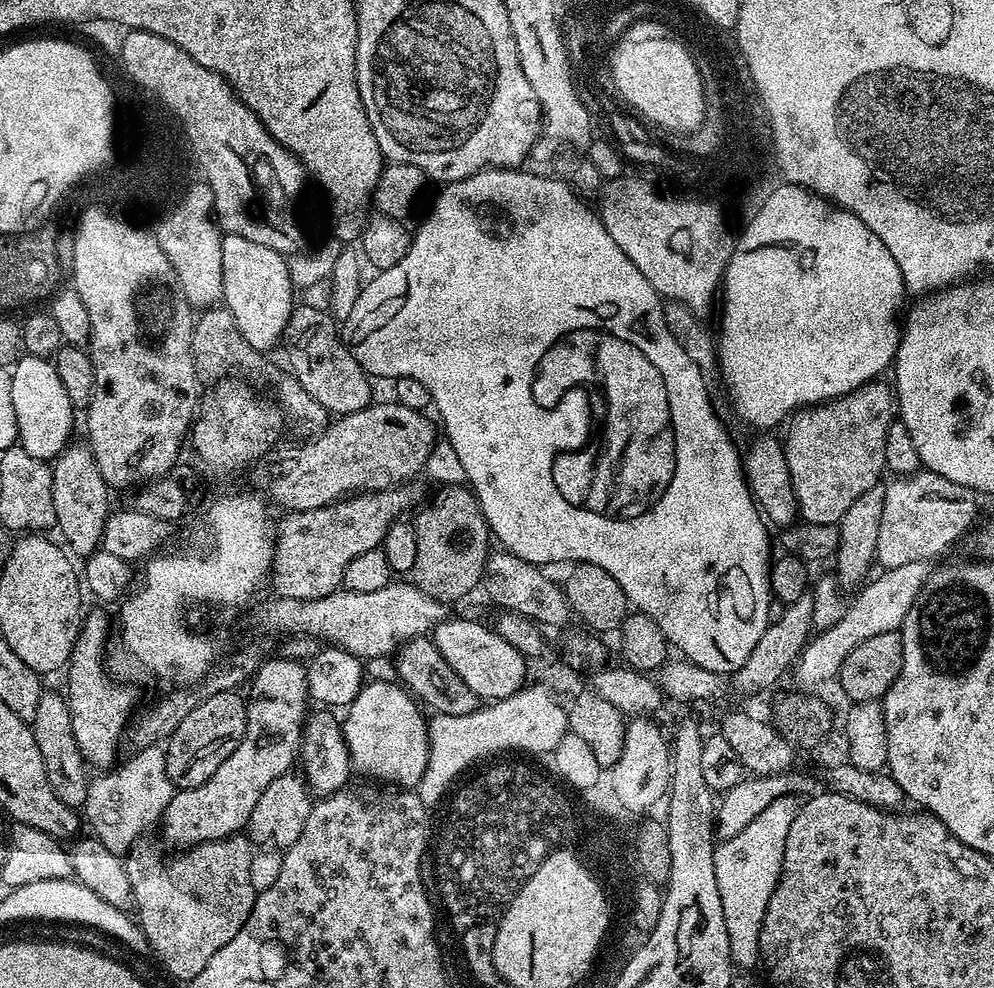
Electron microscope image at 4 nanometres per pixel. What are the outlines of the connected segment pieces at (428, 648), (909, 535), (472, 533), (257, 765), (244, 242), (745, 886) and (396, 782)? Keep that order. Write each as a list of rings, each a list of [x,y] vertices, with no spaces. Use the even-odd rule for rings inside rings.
[[[419,636],[401,644],[395,653],[395,660],[396,672],[400,675],[398,678],[403,687],[417,701],[425,705],[428,703],[433,708],[431,710],[433,713],[442,716],[461,716],[475,712],[481,707],[480,697],[474,694],[474,690],[470,690],[470,686],[466,686],[466,682],[462,682],[462,678],[458,678],[454,666],[450,666],[450,662],[442,658],[442,654],[428,636]]]
[[[921,470],[916,472],[912,476],[901,476],[893,479],[886,487],[886,503],[882,509],[882,527],[878,534],[878,550],[876,551],[876,564],[881,569],[887,569],[890,567],[896,567],[901,565],[908,565],[909,562],[922,562],[923,560],[935,561],[935,556],[940,556],[944,552],[944,548],[948,548],[972,523],[976,520],[976,500],[978,500],[977,493],[973,492],[971,488],[962,486],[958,482],[950,482],[950,478],[942,478],[942,474],[937,472],[929,472],[927,470]]]
[[[465,485],[441,487],[428,506],[414,518],[417,537],[417,557],[412,567],[412,582],[436,601],[451,604],[466,597],[485,577],[486,562],[490,555],[488,540],[490,529],[485,522],[484,512],[477,502],[475,493]]]
[[[276,659],[265,660],[250,681],[246,692],[248,725],[234,754],[230,754],[202,786],[176,790],[170,798],[162,827],[165,838],[180,848],[176,850],[187,850],[196,844],[225,840],[227,836],[243,833],[250,814],[254,814],[254,805],[262,798],[262,790],[297,763],[304,721],[310,712],[310,676],[304,673],[298,661]]]
[[[224,236],[222,242],[222,297],[223,307],[234,314],[242,338],[250,346],[262,353],[267,353],[281,343],[284,338],[287,320],[294,307],[294,287],[290,278],[288,261],[281,254],[270,250],[270,246],[258,246],[250,238]]]
[[[799,795],[778,798],[771,802],[741,833],[728,839],[721,839],[714,850],[714,878],[718,878],[718,898],[722,898],[722,918],[726,918],[726,938],[730,938],[730,954],[733,965],[740,970],[748,970],[752,963],[760,960],[760,935],[762,918],[766,918],[766,906],[770,906],[770,894],[774,894],[776,883],[786,850],[786,834],[790,822],[798,814],[802,800]]]
[[[384,680],[365,683],[358,698],[349,704],[342,716],[344,741],[352,759],[353,769],[361,777],[384,786],[395,786],[400,790],[412,790],[419,785],[428,765],[428,720],[420,717],[421,705],[399,683],[387,684]]]

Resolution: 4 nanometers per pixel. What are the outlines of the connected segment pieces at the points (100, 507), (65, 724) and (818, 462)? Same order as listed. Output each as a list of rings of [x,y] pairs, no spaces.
[[[84,442],[75,444],[65,448],[51,465],[52,497],[56,524],[64,535],[63,543],[70,549],[73,557],[87,558],[101,547],[103,528],[110,513],[110,489],[102,478],[102,470],[98,470],[98,462],[91,447]]]
[[[43,691],[38,700],[37,713],[30,721],[34,738],[42,755],[46,775],[54,794],[70,808],[81,809],[90,795],[88,788],[88,764],[78,750],[74,738],[73,718],[70,714],[67,699],[60,693]]]
[[[877,378],[837,400],[801,408],[787,421],[788,433],[783,433],[782,443],[786,466],[790,466],[790,482],[794,482],[796,511],[803,523],[839,525],[842,514],[850,510],[854,501],[861,494],[866,494],[870,486],[881,483],[880,475],[886,472],[886,434],[898,412],[893,385],[884,382]]]

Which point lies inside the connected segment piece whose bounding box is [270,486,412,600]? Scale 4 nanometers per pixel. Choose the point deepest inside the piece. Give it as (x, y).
(311, 550)

